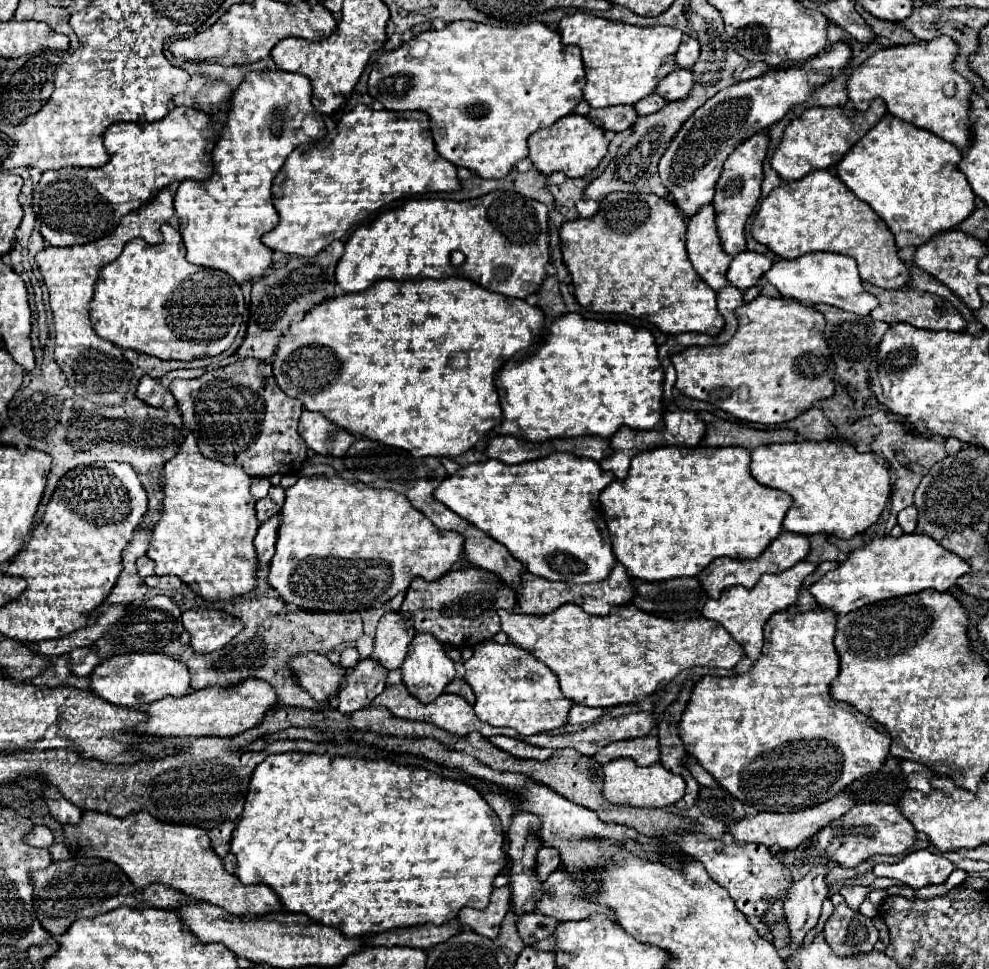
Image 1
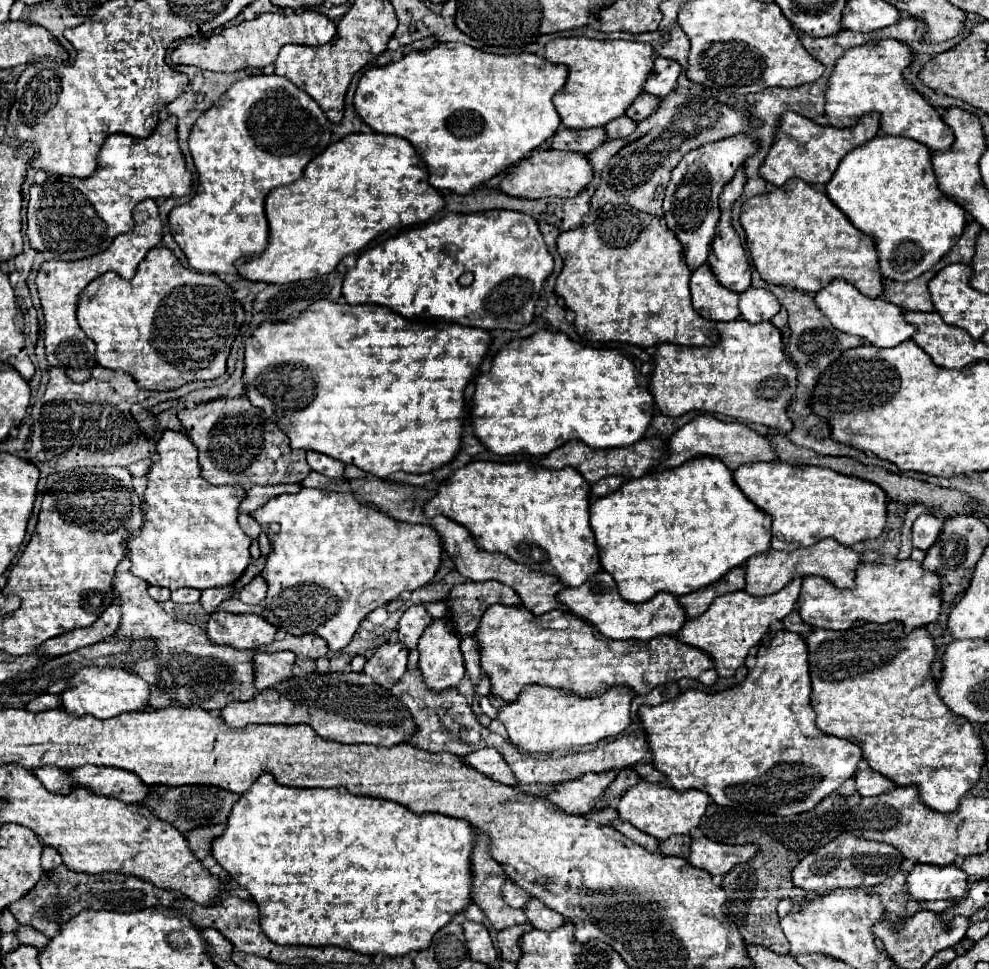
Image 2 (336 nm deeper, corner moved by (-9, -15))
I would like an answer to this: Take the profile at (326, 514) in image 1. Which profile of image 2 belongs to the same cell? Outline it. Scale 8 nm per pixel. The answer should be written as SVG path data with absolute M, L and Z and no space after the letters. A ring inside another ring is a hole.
M303 486L297 494L271 498L265 506L251 512L251 516L261 524L263 532L267 530L271 542L271 554L261 570L261 576L267 582L267 620L275 628L295 636L317 634L327 640L333 652L341 652L351 642L359 622L365 620L371 610L391 602L407 590L413 592L425 586L433 580L441 564L443 544L441 536L433 528L397 522L377 508L361 504L353 494ZM271 522L281 526L277 534L269 532Z

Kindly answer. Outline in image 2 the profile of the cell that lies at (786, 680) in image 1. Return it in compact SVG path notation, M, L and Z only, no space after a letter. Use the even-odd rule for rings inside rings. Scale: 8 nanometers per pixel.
M779 630L775 632L775 636L765 644L765 640L759 644L757 650L757 664L755 668L747 674L747 678L723 692L717 694L705 694L701 690L687 690L681 692L679 696L659 704L659 706L639 706L639 720L643 724L643 732L647 732L647 742L651 744L651 754L653 754L653 766L667 774L671 788L685 792L685 790L701 790L707 792L719 806L735 806L735 808L747 808L747 810L763 810L775 816L791 816L791 814L801 814L801 812L809 812L815 804L819 804L825 796L833 794L845 780L849 780L859 762L861 762L861 748L849 740L843 738L831 738L823 732L817 730L815 726L815 712L809 704L809 694L811 694L811 680L809 680L809 666L807 666L807 644L805 640L795 634L795 632L787 632L787 630Z

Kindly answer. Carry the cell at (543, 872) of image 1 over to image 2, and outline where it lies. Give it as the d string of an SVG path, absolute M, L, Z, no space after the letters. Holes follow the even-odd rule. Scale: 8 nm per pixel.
M507 880L501 888L501 894L503 894L503 900L511 906L511 908L523 908L527 904L527 900L531 898L525 890L521 890L519 886L515 886L511 880Z

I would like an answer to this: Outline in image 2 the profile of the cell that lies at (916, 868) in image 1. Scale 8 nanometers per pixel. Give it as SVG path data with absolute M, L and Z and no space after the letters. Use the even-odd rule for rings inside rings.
M915 864L915 868L907 874L907 892L913 900L953 900L963 898L967 894L967 874L957 866L929 866Z

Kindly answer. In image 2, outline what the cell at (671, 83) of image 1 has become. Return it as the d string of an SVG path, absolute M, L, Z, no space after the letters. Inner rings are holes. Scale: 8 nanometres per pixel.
M643 92L643 96L639 96L639 100L635 100L635 104L631 104L631 108L627 108L627 116L631 120L645 120L655 108L659 106L659 98L657 96L649 96Z

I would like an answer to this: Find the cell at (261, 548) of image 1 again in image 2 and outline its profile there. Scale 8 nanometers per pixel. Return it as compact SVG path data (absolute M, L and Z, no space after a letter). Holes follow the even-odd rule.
M255 576L247 586L243 586L237 594L237 598L245 604L259 604L263 598L265 598L265 592L267 592L267 584L261 576Z

